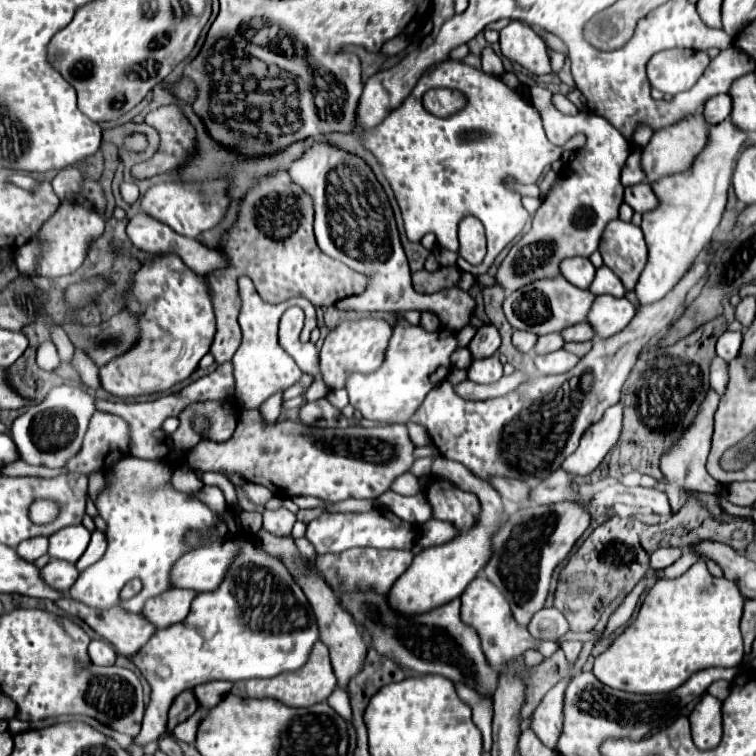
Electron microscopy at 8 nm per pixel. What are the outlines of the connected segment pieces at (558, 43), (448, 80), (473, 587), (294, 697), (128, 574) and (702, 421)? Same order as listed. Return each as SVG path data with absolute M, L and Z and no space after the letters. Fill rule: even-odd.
M541 31L541 37L543 37L543 41L547 43L547 47L551 49L551 51L557 51L557 53L563 53L563 55L567 55L567 45L557 37L557 35L553 35L553 33L547 33L547 31Z
M445 61L445 63L437 65L437 69L433 73L425 73L419 79L419 87L413 89L411 95L405 99L405 103L401 107L397 107L395 111L391 111L381 125L377 125L373 129L359 129L359 131L365 133L365 145L373 151L373 155L383 165L383 173L395 191L397 203L403 213L405 231L411 241L419 241L425 233L435 233L437 243L441 247L457 253L459 251L459 241L457 241L459 221L467 215L475 215L477 219L481 219L481 223L485 227L485 235L487 235L485 261L475 267L465 263L465 259L457 261L459 269L467 271L471 275L487 273L489 267L493 265L495 257L503 251L505 245L509 245L523 231L523 227L529 219L527 209L521 205L521 197L517 193L505 189L503 179L507 175L513 175L519 183L535 183L539 179L541 171L549 163L561 159L563 151L581 149L585 145L585 135L581 135L581 133L573 135L561 147L553 145L543 131L539 111L521 93L509 89L499 77L487 75L483 71L477 71L477 69L473 69L465 63L457 63L457 61ZM433 87L447 87L447 89L457 89L457 91L465 93L465 97L469 99L467 107L463 107L461 111L457 111L455 115L451 115L447 119L439 119L439 117L431 115L429 111L425 111L421 97L425 91L429 91ZM465 129L485 131L485 137L479 141L473 141L473 143L465 143L461 139L461 133Z
M483 575L475 577L469 583L469 587L465 589L465 593L461 595L461 621L477 631L477 635L481 639L481 649L491 667L499 667L505 661L523 655L527 649L535 649L543 657L547 657L559 647L555 641L541 641L531 637L529 631L515 621L515 617L509 609L509 603L501 595L501 591L497 591L497 587L493 583L489 583L489 579L485 579Z
M317 641L311 649L311 655L307 659L307 663L299 669L299 671L289 671L289 673L281 673L273 679L249 679L249 681L237 681L233 685L233 693L235 695L245 695L245 697L273 697L279 699L281 703L289 705L289 707L309 707L321 701L327 701L327 697L333 693L333 689L337 687L337 679L333 675L333 667L329 661L329 651L325 647L325 643Z
M125 457L105 473L109 487L99 495L97 509L99 515L107 521L105 535L109 547L103 559L79 575L69 591L73 599L95 609L121 605L127 611L141 613L141 607L147 599L171 589L169 571L175 559L191 551L183 543L187 529L205 533L215 523L215 515L209 511L209 507L187 493L175 491L169 485L171 473L173 469L167 461L145 461L137 457ZM135 577L141 579L143 589L139 595L123 601L119 597L123 585Z
M709 389L705 399L699 405L699 411L693 423L681 433L681 437L659 459L659 469L665 481L665 493L671 501L673 511L679 511L687 503L689 495L693 493L717 493L719 491L719 483L705 471L705 463L707 463L709 447L711 447L711 435L713 435L713 415L717 411L717 405L719 405L719 393L715 389Z

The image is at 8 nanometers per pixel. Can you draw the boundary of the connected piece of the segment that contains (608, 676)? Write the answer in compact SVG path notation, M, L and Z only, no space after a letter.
M699 559L677 579L655 581L647 591L635 621L631 621L609 649L595 659L593 675L611 689L629 693L667 693L685 683L695 671L707 667L737 667L743 659L743 637L739 631L741 607L743 595L739 587L725 577L713 577L707 571L705 561Z

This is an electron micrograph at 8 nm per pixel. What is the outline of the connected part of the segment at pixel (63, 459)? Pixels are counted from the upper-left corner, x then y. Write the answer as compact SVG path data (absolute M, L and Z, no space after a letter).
M61 385L51 389L41 403L29 407L23 415L19 415L13 421L11 437L21 453L21 459L27 461L29 465L61 467L81 449L83 435L87 431L93 413L95 413L95 403L85 389Z

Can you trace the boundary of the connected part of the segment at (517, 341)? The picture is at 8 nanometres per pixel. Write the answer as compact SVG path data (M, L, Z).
M513 331L513 345L523 351L523 353L531 353L533 347L537 343L537 335L529 333L529 331Z

